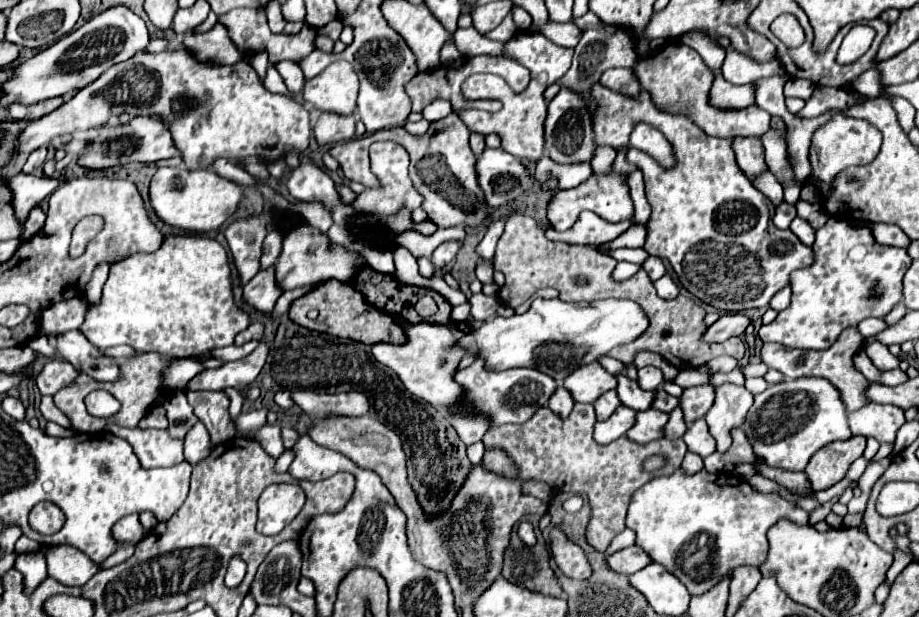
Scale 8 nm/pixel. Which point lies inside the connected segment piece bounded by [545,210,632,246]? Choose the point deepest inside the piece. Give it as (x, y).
(589, 229)

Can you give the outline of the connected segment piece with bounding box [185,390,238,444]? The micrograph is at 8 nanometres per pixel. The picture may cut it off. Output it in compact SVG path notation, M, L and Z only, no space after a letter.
M186 390L185 394L190 404L194 406L194 412L198 414L198 418L208 428L212 436L212 444L220 444L228 438L238 436L236 426L230 422L230 416L228 416L230 398L224 392L212 392L212 390L204 390L204 392L188 390L187 392Z

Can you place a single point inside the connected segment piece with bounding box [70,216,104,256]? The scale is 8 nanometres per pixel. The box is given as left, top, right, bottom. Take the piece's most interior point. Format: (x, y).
(87, 228)

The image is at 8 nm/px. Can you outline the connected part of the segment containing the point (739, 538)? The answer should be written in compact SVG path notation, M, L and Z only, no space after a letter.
M676 470L670 476L652 478L648 484L644 484L634 494L630 508L628 508L628 520L626 520L628 528L624 532L620 532L610 542L606 552L614 554L626 546L632 546L634 544L634 532L636 532L636 544L642 550L646 550L654 562L662 564L668 572L672 572L688 588L688 592L692 596L698 596L700 592L708 592L714 584L718 584L730 568L736 568L742 564L758 566L768 554L766 532L774 522L778 522L782 518L802 526L808 522L808 512L798 508L796 504L782 500L778 494L756 492L746 480L742 480L734 474L728 474L728 472L710 474L706 470L700 470L694 476L686 476L682 470Z

